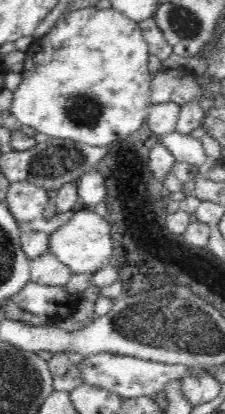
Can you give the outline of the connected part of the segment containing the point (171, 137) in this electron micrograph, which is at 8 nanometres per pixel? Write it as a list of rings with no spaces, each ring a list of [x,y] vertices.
[[[174,131],[174,133],[159,137],[159,141],[172,152],[176,161],[184,161],[198,167],[206,161],[207,157],[201,140],[189,134],[182,135],[182,133]]]

